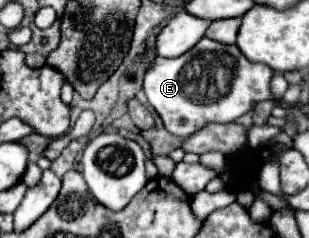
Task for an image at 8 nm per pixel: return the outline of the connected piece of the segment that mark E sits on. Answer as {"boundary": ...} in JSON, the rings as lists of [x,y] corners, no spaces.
{"boundary":[[[204,37],[190,51],[186,51],[186,55],[180,55],[178,59],[156,57],[154,63],[150,65],[150,69],[146,71],[144,93],[148,97],[148,103],[154,107],[154,111],[162,117],[164,127],[172,135],[186,137],[186,135],[192,135],[194,131],[200,131],[206,123],[230,123],[230,121],[242,117],[244,113],[248,113],[252,109],[252,103],[258,103],[258,101],[286,103],[284,99],[272,95],[272,91],[270,91],[272,75],[274,75],[274,71],[270,71],[270,67],[266,67],[262,63],[250,63],[242,55],[238,45],[224,45],[214,39]]]}

